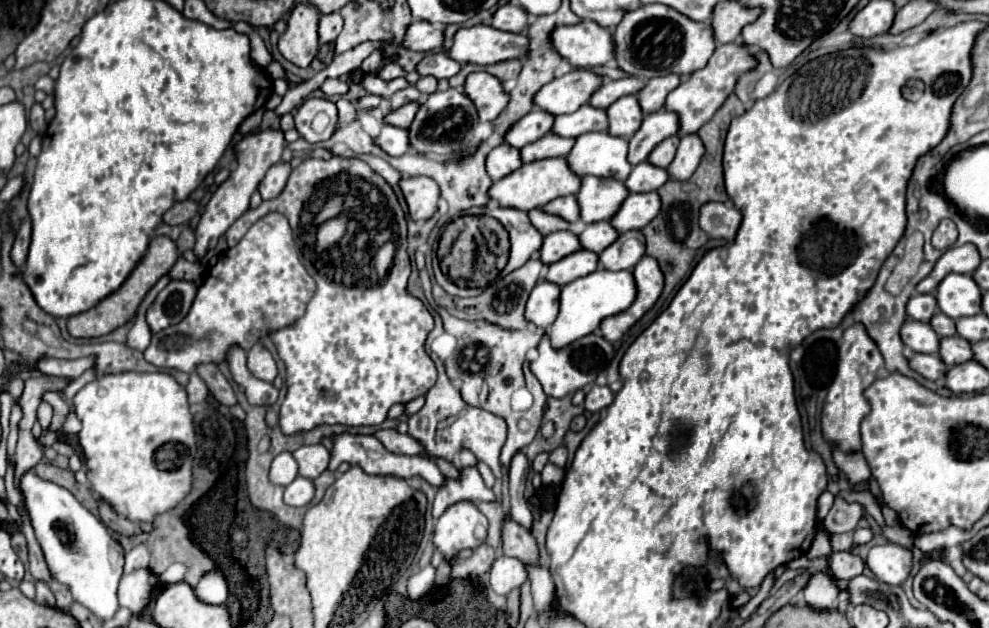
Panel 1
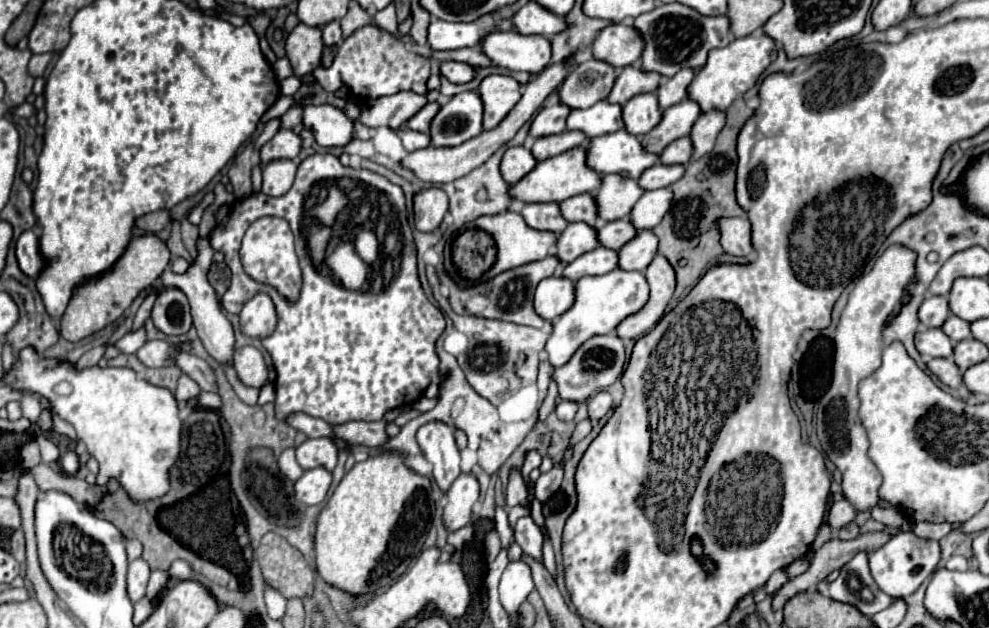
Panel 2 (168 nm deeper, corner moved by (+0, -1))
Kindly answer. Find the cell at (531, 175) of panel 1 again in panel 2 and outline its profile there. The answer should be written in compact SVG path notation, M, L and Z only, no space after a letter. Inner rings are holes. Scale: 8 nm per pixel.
M580 145L570 151L564 151L562 155L540 161L534 167L534 171L530 171L526 179L522 179L522 183L516 183L510 187L510 195L514 195L514 199L520 199L524 203L548 203L548 201L560 203L580 193L596 193L602 183L602 177L586 165L586 151L588 147Z

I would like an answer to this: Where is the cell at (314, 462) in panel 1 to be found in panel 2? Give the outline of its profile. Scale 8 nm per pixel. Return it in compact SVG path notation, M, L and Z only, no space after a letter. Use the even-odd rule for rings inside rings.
M328 437L306 439L300 447L296 447L296 461L304 471L314 467L326 467L332 471L338 461L338 445Z

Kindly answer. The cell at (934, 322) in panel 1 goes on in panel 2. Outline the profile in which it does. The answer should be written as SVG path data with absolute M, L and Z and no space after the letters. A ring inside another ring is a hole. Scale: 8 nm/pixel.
M950 315L950 319L942 325L942 331L944 331L944 333L946 333L954 343L972 337L970 323L964 321L964 319L960 319L960 317L956 317L956 315Z

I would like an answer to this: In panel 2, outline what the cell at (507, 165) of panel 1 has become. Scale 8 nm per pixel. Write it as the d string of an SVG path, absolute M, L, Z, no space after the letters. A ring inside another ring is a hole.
M512 147L512 149L508 149L504 153L500 171L502 171L502 177L510 185L516 185L522 177L526 177L536 167L536 163L538 161L530 153L530 149L526 149L526 147Z

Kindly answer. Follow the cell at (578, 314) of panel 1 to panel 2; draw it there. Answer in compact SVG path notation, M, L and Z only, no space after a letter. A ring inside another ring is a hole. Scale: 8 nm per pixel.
M614 269L600 277L582 277L580 281L576 281L576 303L572 305L572 309L558 317L558 321L554 323L554 331L546 341L550 365L562 367L564 363L568 363L578 347L590 337L614 333L620 321L624 321L628 315L638 313L648 303L648 297L648 281L640 271Z

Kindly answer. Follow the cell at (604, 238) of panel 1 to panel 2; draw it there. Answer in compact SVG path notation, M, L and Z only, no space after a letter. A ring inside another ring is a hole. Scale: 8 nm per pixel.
M618 219L618 221L608 221L602 227L598 227L598 239L600 245L610 247L610 249L622 249L628 241L632 241L638 235L638 229L634 227L632 219Z

